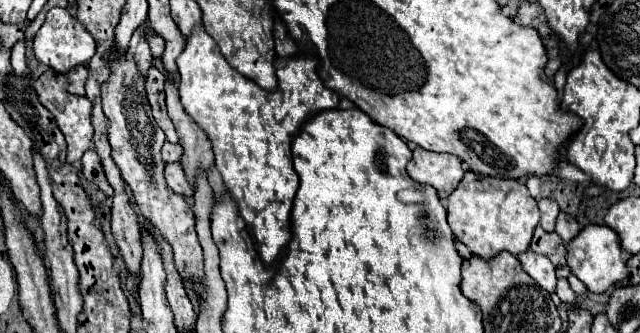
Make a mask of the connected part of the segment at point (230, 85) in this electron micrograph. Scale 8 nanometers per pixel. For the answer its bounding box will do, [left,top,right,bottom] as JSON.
[177,24,339,264]

